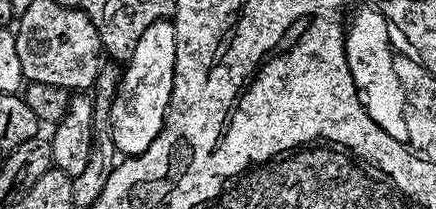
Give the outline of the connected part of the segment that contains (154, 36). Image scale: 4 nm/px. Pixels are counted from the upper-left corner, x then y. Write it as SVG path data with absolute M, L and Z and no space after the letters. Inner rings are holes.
M172 20L156 21L139 35L132 55L119 77L117 94L111 107L111 135L118 154L137 157L159 135L169 111L172 81L175 75L176 27Z

